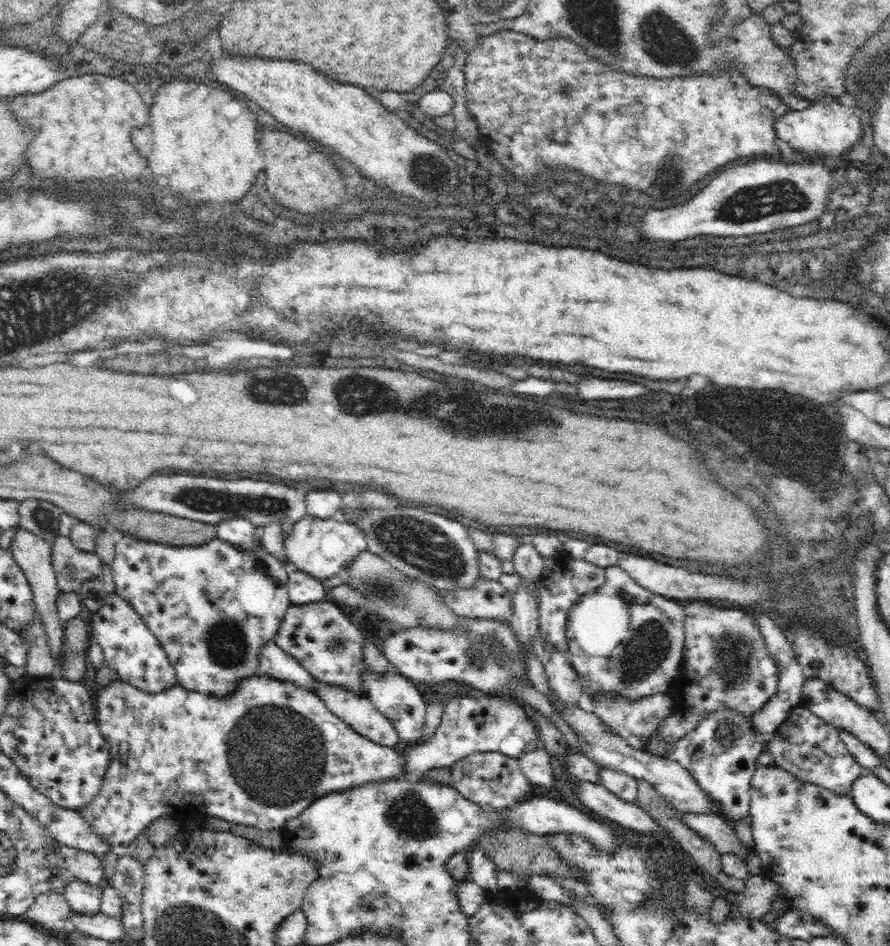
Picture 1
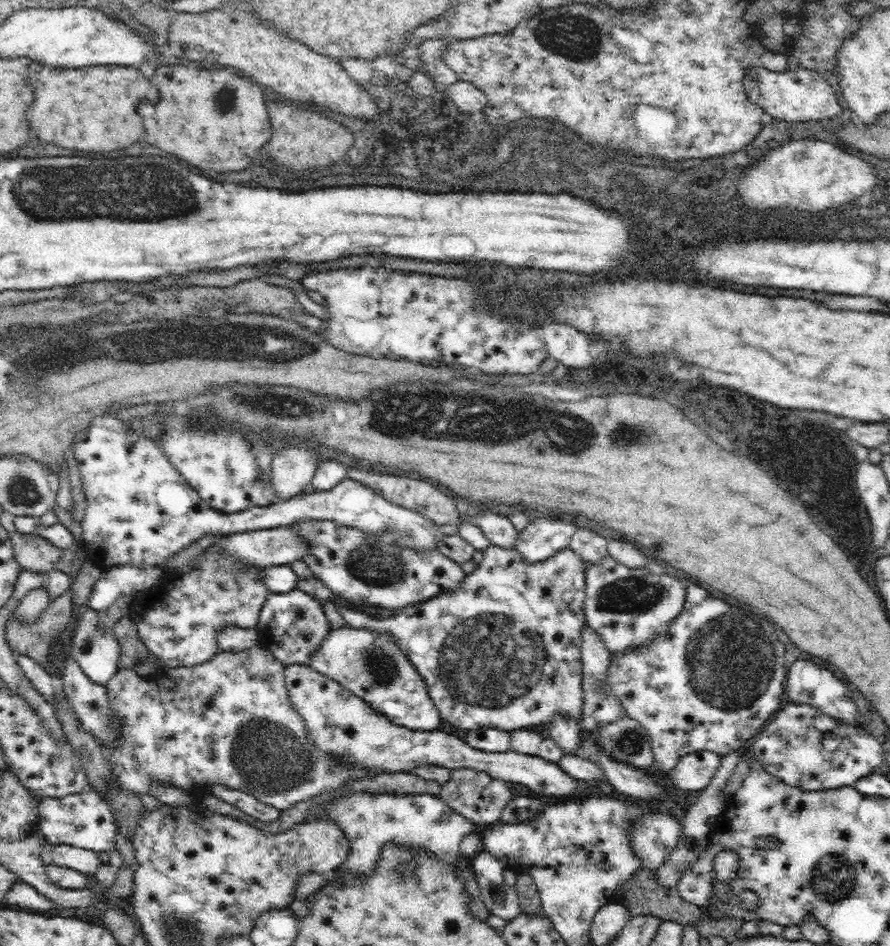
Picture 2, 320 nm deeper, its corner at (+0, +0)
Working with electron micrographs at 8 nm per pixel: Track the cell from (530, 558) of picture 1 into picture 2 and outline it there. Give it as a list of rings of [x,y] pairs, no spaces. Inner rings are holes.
[[[498,514],[477,515],[473,521],[482,529],[491,545],[506,548],[515,546],[519,532],[506,516],[498,516]]]

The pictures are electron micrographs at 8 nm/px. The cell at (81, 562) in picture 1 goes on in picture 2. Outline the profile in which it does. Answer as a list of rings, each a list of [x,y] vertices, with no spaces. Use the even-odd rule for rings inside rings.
[[[16,530],[9,532],[14,556],[20,566],[34,573],[48,573],[58,569],[61,549],[38,534]]]

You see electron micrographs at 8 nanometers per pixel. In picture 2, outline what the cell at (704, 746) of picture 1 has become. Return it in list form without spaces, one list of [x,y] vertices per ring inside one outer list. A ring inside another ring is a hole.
[[[710,750],[686,754],[670,772],[673,786],[680,790],[704,790],[720,766],[721,756]]]

